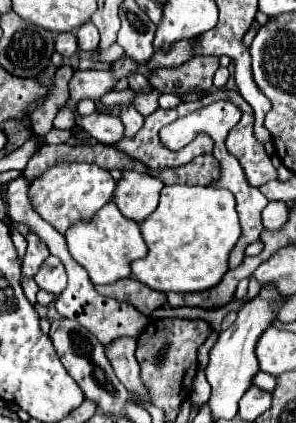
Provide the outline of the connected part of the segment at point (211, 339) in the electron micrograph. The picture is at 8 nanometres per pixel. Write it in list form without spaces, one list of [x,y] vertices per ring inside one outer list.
[[[211,327],[211,333],[207,337],[207,341],[199,347],[199,369],[205,369],[207,367],[207,361],[209,361],[209,351],[211,347],[215,345],[215,329]]]

